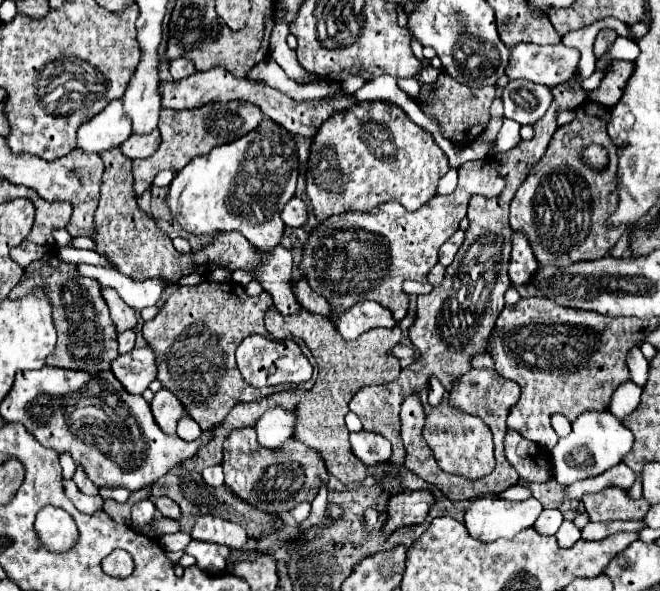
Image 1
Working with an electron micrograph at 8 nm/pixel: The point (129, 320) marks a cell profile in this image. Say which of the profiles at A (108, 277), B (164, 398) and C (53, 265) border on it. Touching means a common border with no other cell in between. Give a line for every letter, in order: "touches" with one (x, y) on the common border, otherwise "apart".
A: touches (120, 296)
B: apart
C: touches (108, 310)

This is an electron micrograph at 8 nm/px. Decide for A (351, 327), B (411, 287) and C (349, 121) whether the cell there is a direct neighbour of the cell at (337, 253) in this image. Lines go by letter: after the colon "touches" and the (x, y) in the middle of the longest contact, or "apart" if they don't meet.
A: touches (382, 305)
B: touches (411, 280)
C: touches (379, 205)

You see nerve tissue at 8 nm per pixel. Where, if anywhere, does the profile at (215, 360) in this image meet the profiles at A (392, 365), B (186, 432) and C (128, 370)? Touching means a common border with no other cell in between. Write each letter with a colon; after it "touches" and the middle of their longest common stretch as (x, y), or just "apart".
A: touches (246, 402)
B: touches (195, 421)
C: touches (155, 359)

